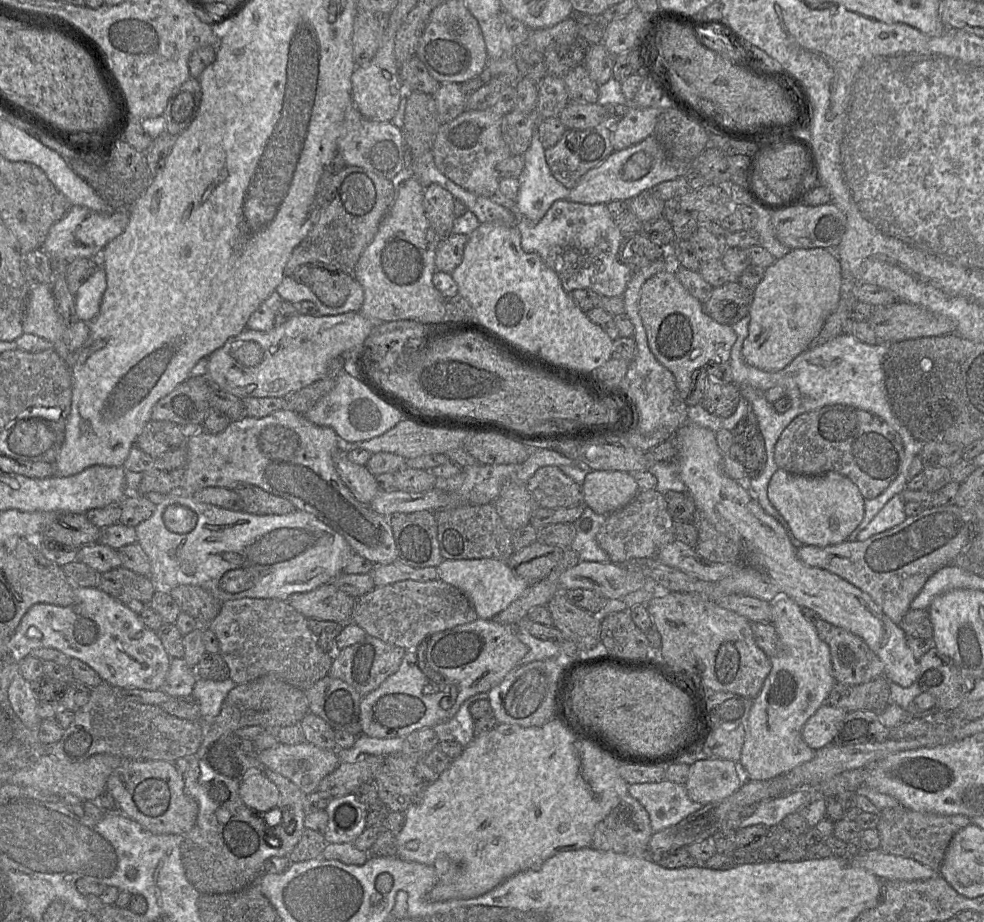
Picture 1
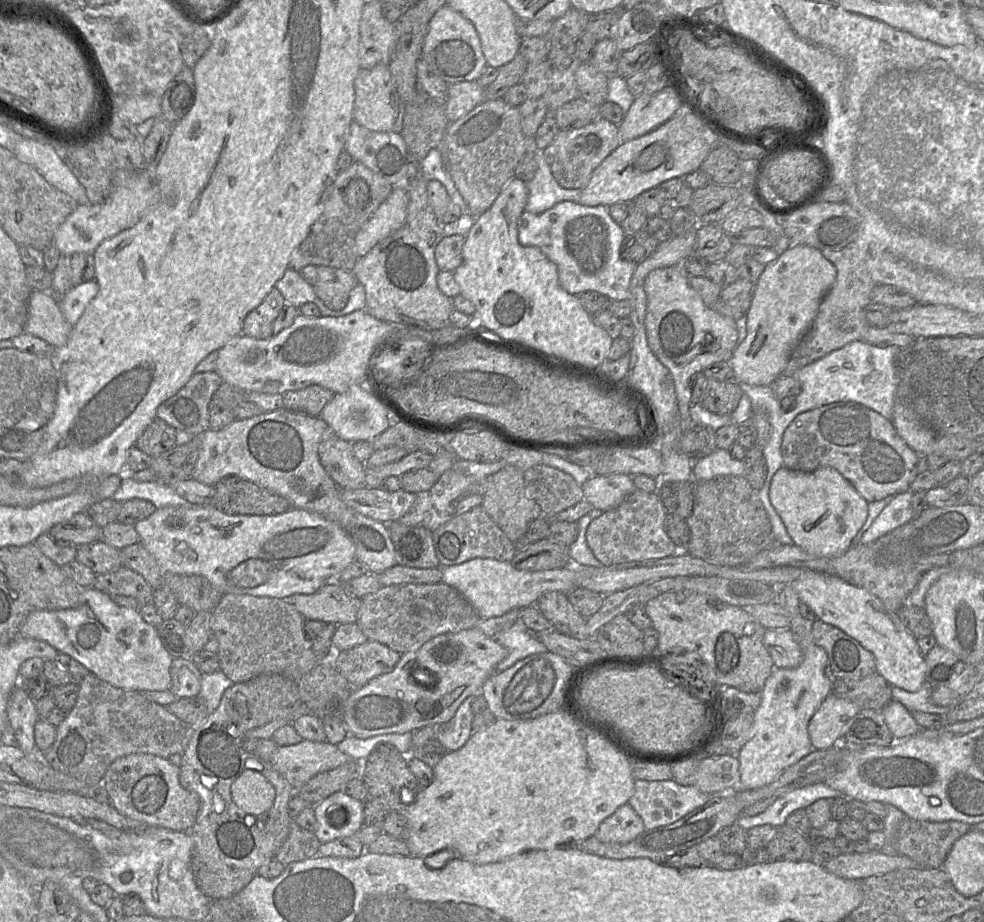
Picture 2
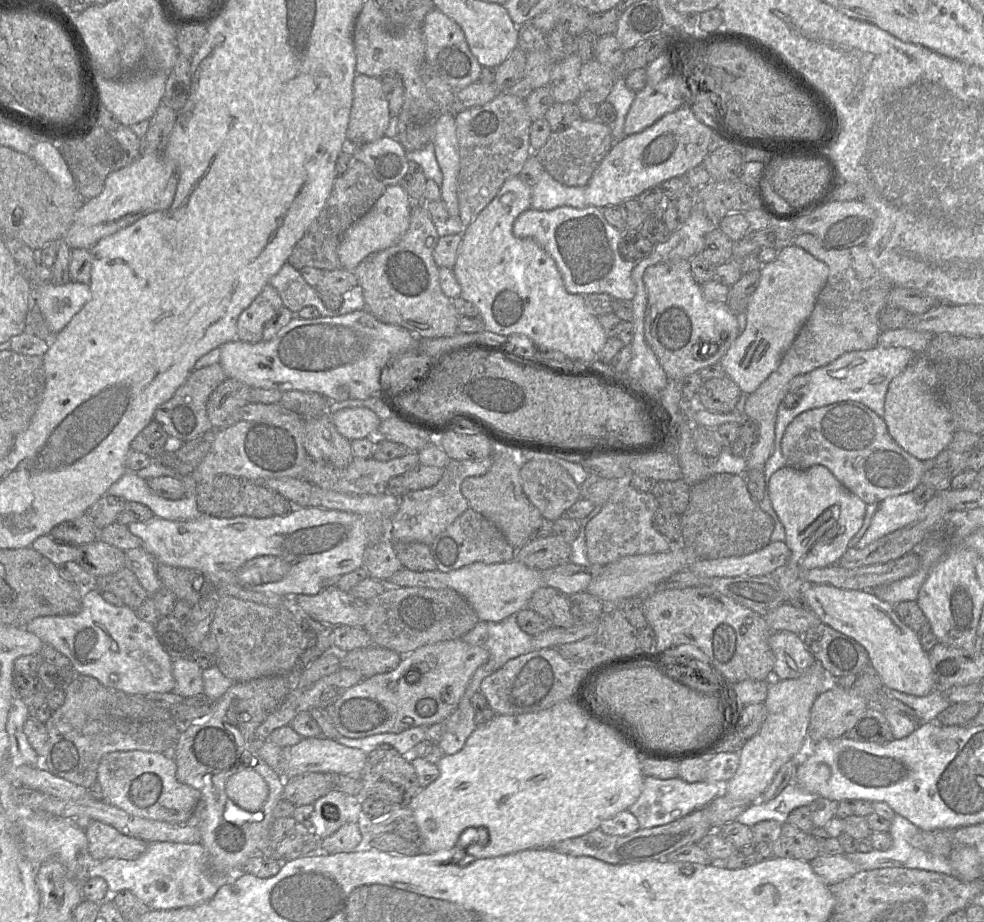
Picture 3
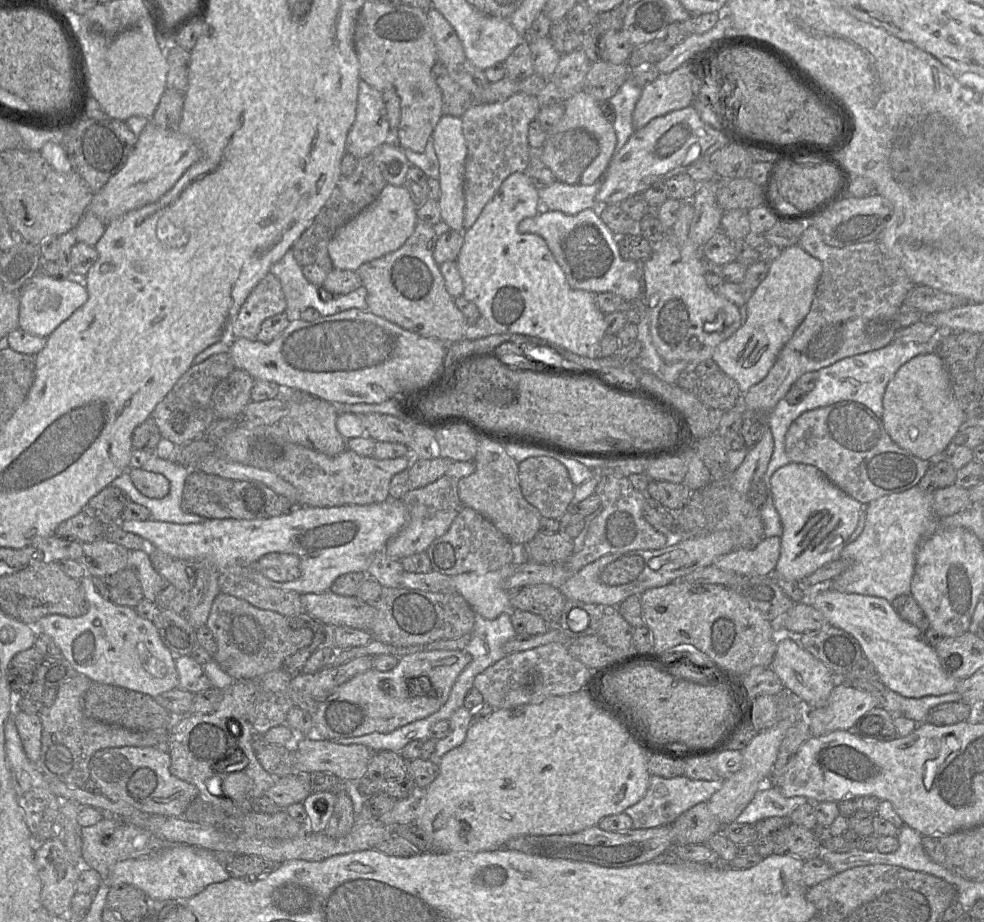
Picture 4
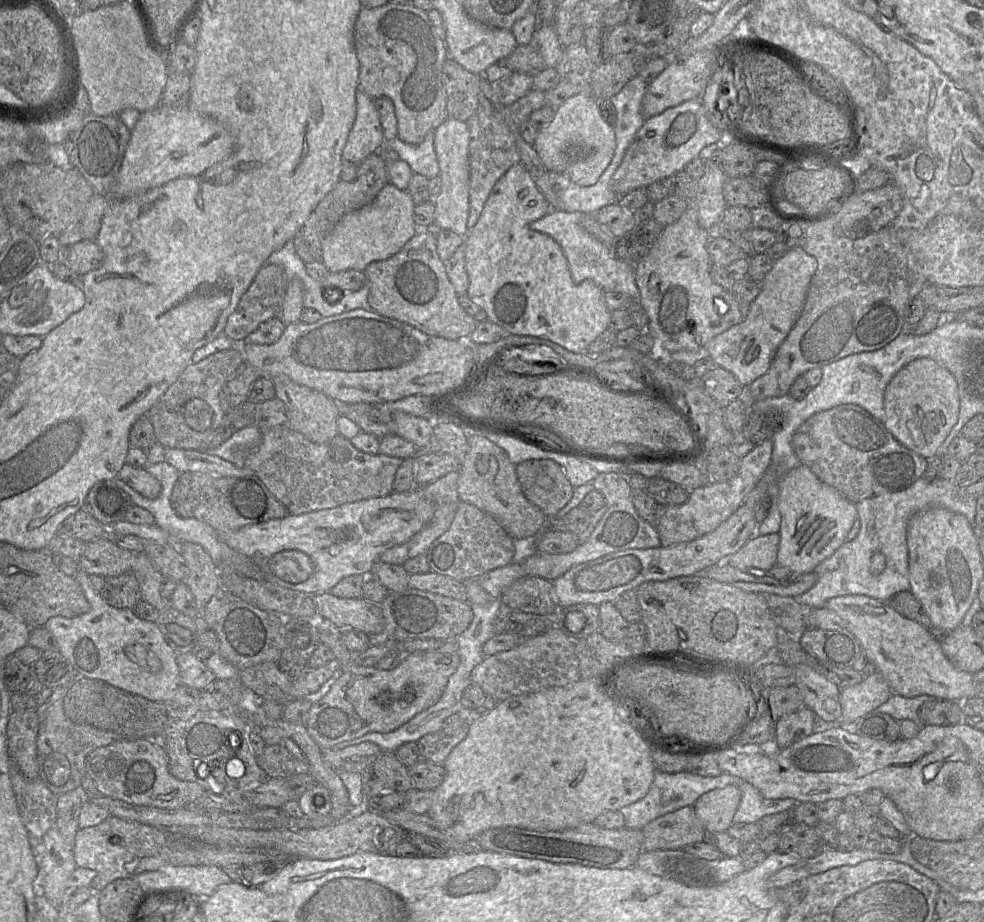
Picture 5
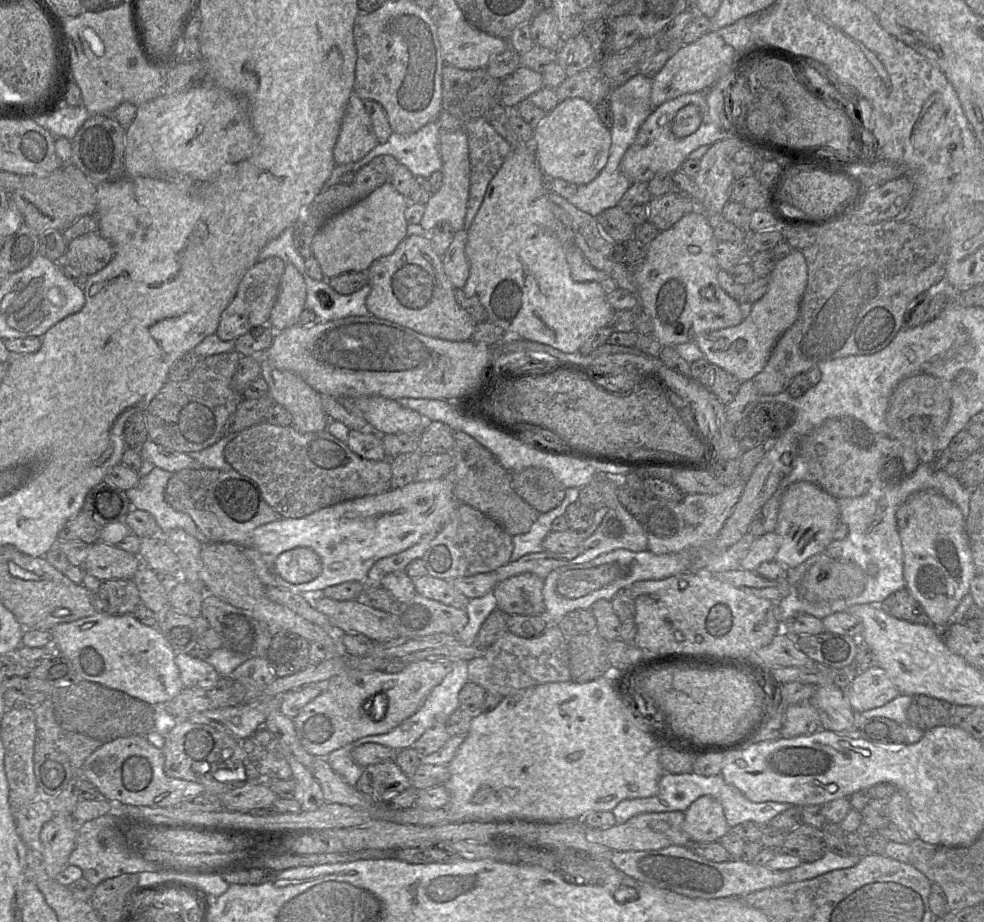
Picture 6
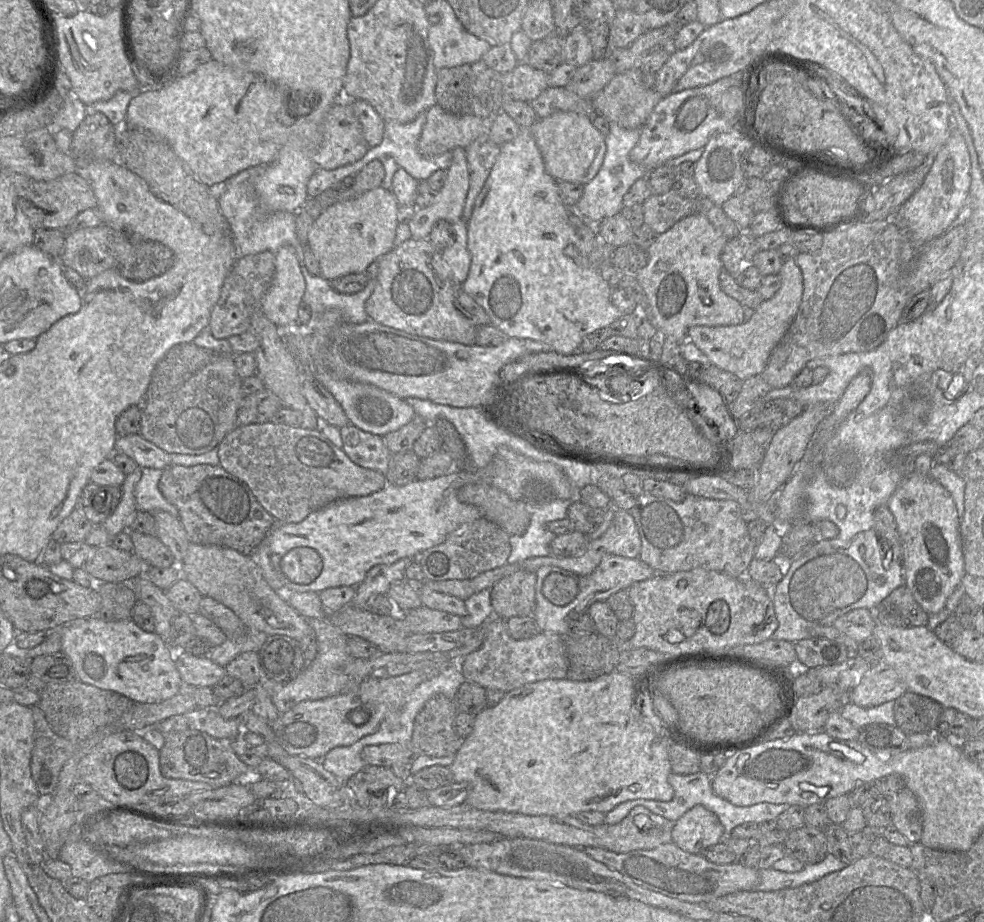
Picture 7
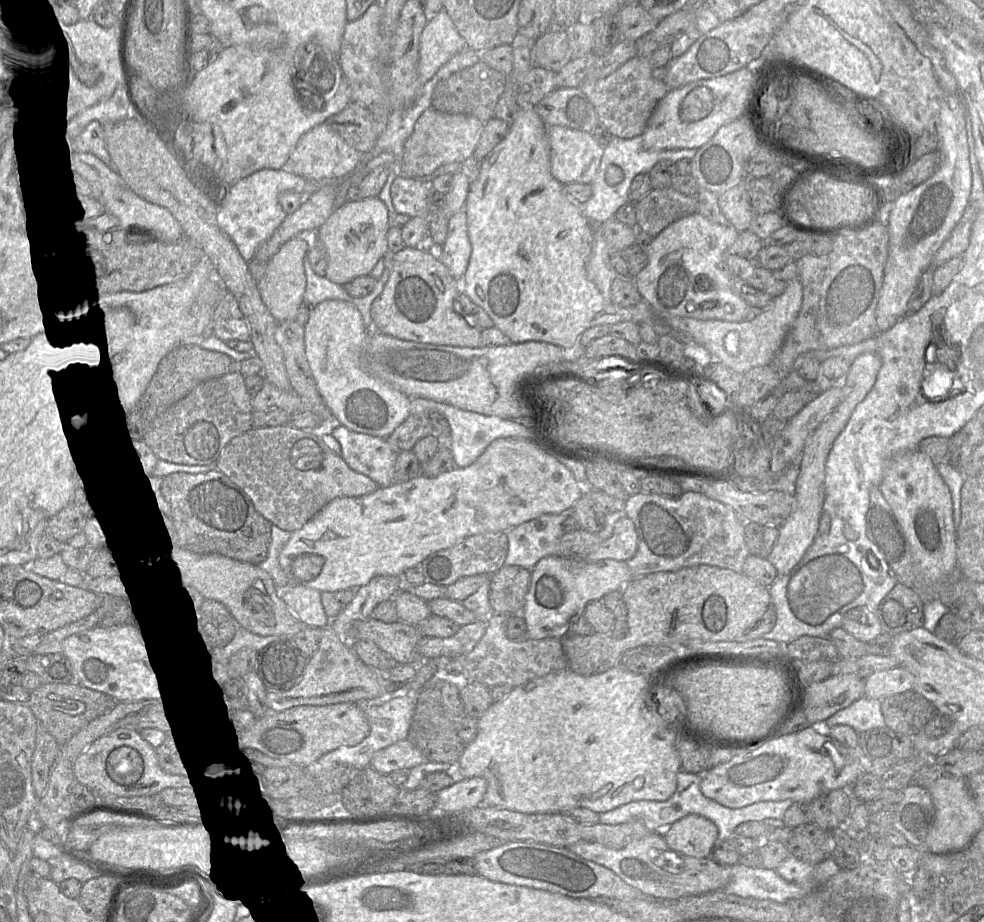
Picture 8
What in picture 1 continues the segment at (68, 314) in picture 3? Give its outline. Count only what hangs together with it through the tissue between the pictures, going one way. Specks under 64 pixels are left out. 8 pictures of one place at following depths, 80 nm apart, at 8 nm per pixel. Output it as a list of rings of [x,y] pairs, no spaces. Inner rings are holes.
[[[97,265],[74,296],[75,314],[79,321],[89,323],[96,317],[106,287],[105,270],[101,265]]]

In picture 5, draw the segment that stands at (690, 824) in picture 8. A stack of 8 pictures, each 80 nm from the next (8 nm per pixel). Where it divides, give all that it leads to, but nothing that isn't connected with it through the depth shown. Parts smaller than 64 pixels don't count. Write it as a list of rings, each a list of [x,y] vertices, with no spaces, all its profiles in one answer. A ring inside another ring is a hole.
[[[736,785],[714,789],[699,797],[693,807],[708,836],[728,830],[740,800],[741,791]]]

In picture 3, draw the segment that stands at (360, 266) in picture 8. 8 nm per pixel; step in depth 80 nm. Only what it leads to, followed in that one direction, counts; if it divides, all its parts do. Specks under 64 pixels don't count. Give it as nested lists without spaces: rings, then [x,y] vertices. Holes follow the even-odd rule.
[[[401,185],[386,187],[371,210],[344,233],[337,254],[341,267],[354,271],[369,255],[395,245],[409,227],[412,201]]]

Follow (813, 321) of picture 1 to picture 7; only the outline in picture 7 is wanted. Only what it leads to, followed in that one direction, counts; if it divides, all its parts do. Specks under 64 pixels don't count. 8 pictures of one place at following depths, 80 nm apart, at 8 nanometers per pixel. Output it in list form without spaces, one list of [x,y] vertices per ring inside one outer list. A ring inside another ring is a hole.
[[[795,258],[785,260],[779,276],[780,289],[772,298],[763,300],[747,322],[729,326],[692,326],[687,332],[687,340],[703,351],[711,364],[733,373],[742,381],[760,375],[766,368],[773,350],[794,321],[803,296],[803,275]]]

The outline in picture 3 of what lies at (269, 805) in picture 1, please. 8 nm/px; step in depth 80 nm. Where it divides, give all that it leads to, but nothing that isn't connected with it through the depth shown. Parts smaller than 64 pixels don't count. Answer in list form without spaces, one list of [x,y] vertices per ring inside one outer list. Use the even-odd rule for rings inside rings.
[[[250,768],[231,775],[225,783],[225,794],[240,810],[255,813],[262,810],[269,788],[260,774]]]

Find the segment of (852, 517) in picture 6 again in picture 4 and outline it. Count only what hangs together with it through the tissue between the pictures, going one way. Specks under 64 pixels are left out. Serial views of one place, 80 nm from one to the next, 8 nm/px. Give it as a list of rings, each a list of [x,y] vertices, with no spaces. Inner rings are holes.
[[[918,485],[912,487],[911,489],[908,489],[901,493],[893,493],[885,496],[881,496],[871,502],[869,502],[866,506],[866,520],[865,520],[865,526],[862,531],[862,533],[859,535],[859,537],[847,543],[845,547],[842,549],[840,553],[840,558],[846,560],[849,563],[848,568],[842,572],[840,575],[835,577],[830,581],[830,589],[843,592],[843,593],[857,593],[862,595],[871,595],[876,597],[881,597],[886,599],[887,601],[891,602],[896,597],[903,595],[903,594],[911,594],[911,581],[915,570],[915,563],[916,563],[916,552],[920,545],[920,543],[930,535],[932,535],[934,532],[940,529],[951,529],[951,528],[945,528],[944,526],[940,525],[939,518],[936,516],[933,507],[933,493],[926,493],[923,490],[920,489]]]

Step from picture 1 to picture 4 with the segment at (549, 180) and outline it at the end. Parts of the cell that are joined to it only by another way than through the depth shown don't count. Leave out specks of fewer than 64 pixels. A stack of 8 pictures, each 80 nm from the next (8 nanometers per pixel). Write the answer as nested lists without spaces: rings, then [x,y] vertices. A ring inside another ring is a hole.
[[[602,178],[592,185],[555,181],[550,186],[538,190],[542,210],[574,215],[585,209],[598,209],[596,195],[601,185]]]

